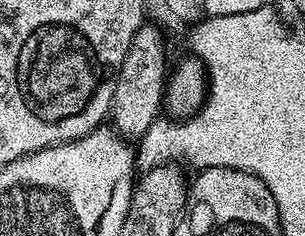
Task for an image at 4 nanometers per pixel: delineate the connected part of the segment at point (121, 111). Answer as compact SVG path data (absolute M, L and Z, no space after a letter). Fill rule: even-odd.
M152 22L144 23L134 36L134 42L130 44L130 50L116 75L110 120L121 137L143 136L144 131L161 115L162 105L166 100L166 75L170 68L167 64L164 58L163 34Z

